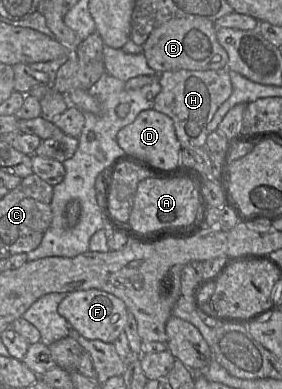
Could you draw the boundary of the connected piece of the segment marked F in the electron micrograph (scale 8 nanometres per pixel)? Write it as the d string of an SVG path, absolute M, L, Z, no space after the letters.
M98 289L68 293L58 305L59 315L64 317L81 336L88 340L113 343L123 332L128 319L125 303L118 297Z

